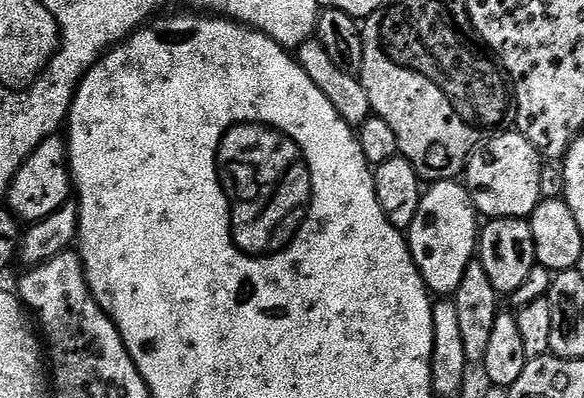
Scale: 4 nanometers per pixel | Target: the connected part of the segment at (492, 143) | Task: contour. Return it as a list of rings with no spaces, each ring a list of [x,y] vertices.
[[[515,129],[508,130],[493,135],[484,146],[476,148],[468,158],[466,168],[468,196],[472,199],[473,207],[485,220],[528,219],[542,198],[542,192],[540,192],[540,182],[544,179],[544,167],[540,164],[542,156],[526,136]]]

